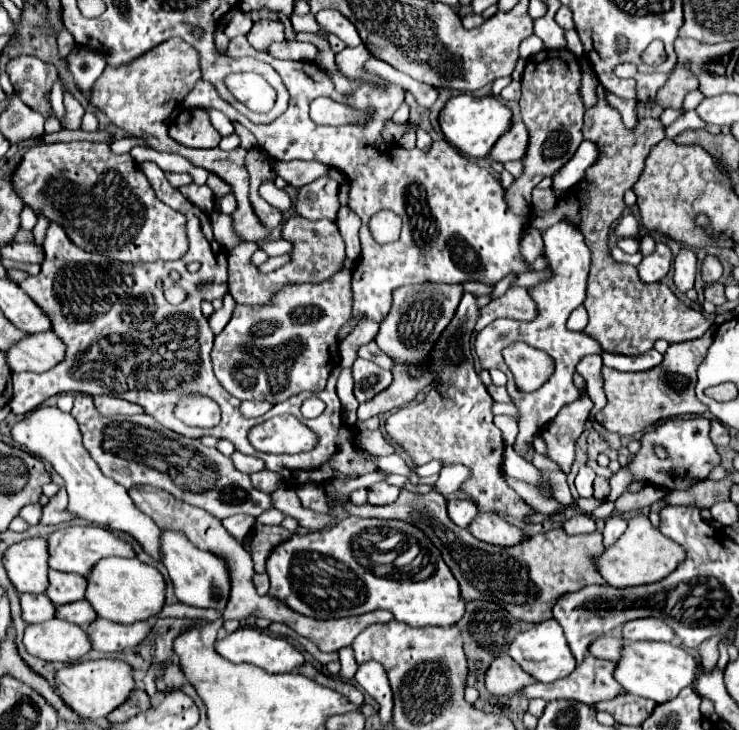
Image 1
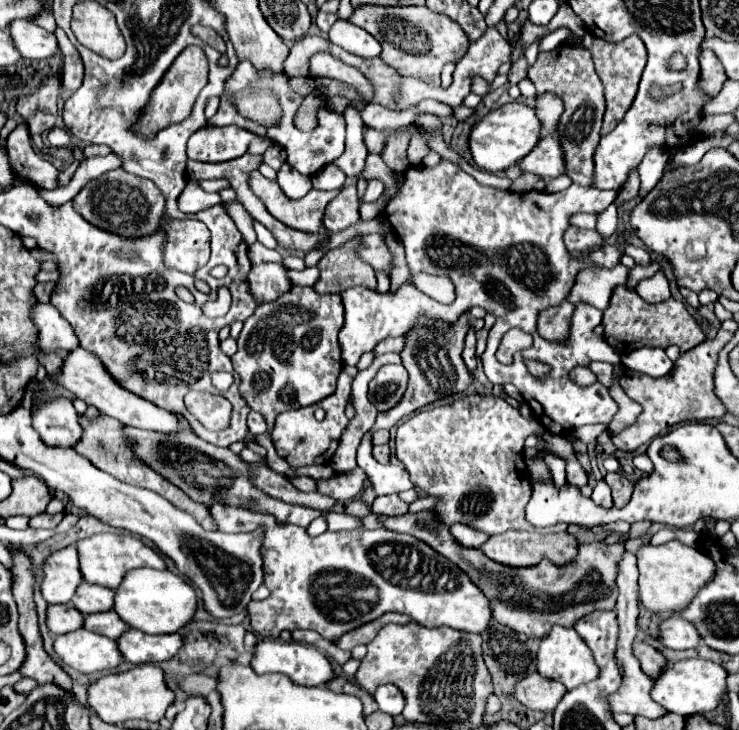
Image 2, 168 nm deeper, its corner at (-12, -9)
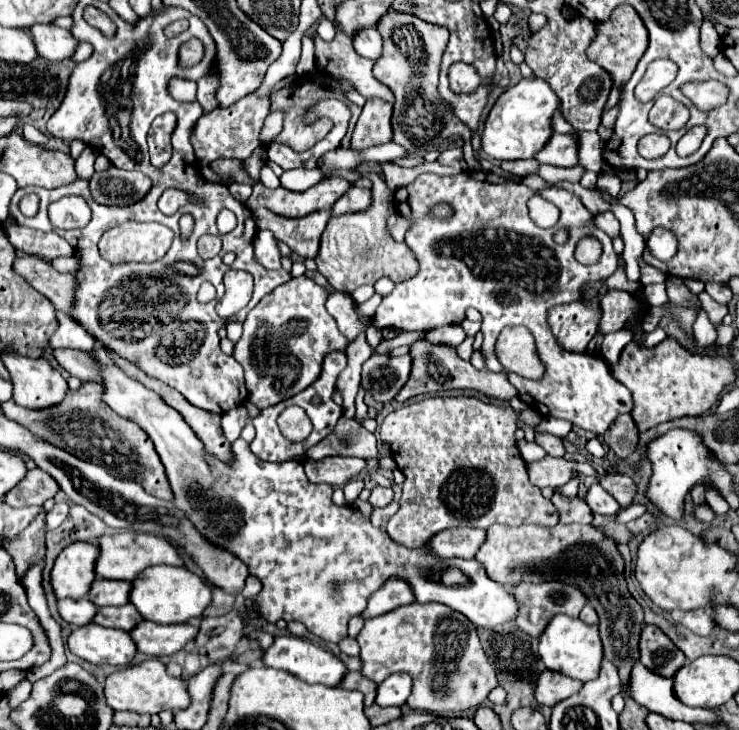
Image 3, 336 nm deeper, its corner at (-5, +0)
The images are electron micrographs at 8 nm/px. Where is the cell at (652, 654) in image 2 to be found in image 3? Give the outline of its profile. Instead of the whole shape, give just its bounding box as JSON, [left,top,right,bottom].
[641,625,685,677]

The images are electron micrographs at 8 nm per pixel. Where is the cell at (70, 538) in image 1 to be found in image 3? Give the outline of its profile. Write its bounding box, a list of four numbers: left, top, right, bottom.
[97,531,185,581]

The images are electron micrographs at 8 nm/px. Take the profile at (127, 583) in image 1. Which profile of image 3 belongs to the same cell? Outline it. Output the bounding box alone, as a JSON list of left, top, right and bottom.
[131,565,213,625]

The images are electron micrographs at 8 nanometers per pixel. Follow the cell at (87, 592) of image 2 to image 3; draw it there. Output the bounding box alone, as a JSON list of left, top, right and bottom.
[89,579,133,607]

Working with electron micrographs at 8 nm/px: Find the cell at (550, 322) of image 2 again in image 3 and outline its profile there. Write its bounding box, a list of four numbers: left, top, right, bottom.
[549,303,601,351]

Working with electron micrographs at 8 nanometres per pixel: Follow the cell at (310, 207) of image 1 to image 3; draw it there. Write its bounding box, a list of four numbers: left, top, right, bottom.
[331,187,371,215]

